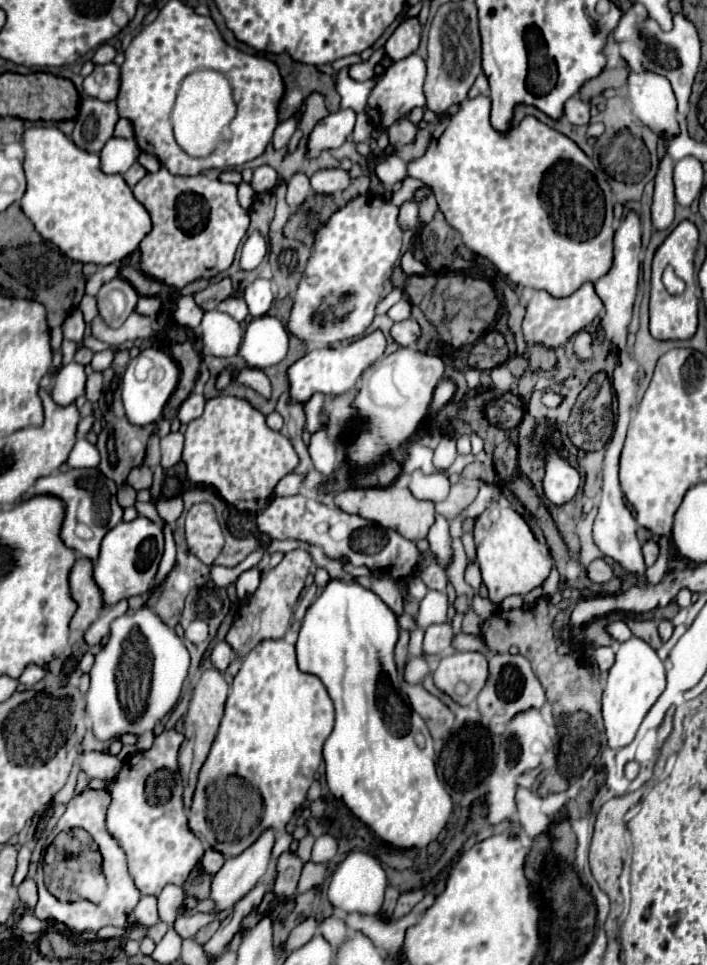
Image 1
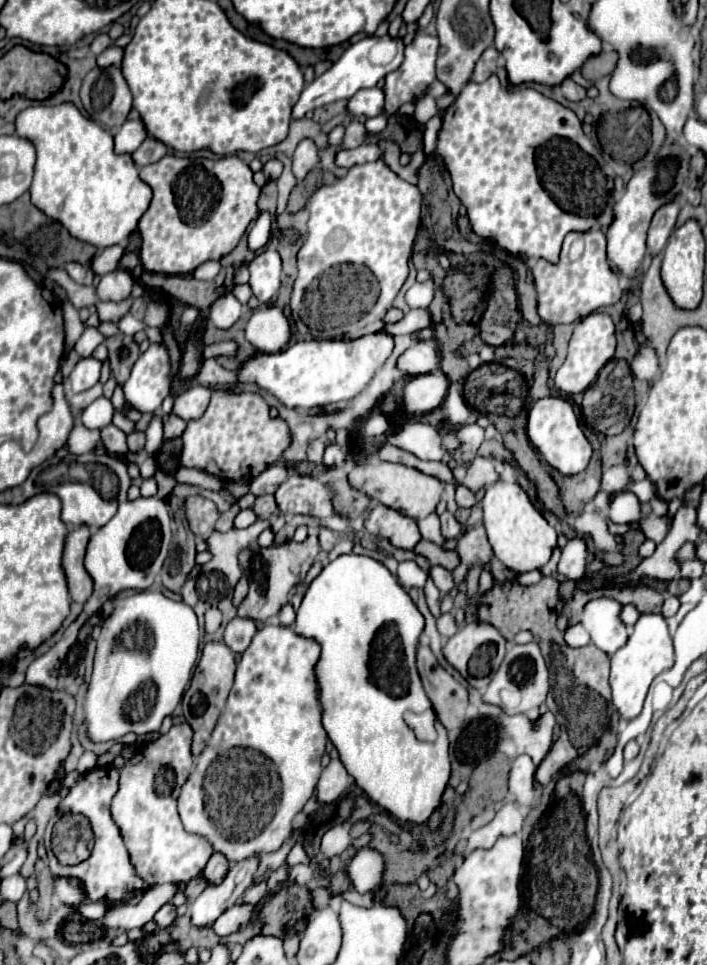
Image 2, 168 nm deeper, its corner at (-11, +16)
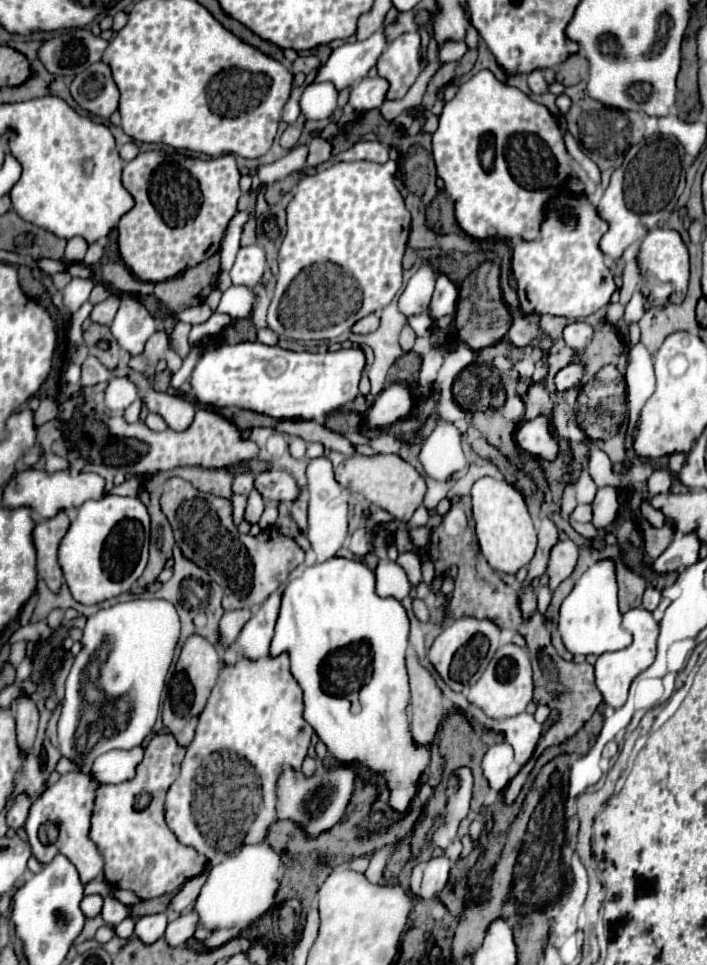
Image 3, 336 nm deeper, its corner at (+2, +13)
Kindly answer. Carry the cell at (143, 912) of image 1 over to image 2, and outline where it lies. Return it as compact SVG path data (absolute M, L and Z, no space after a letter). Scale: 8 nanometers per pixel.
M172 902L164 904L156 916L154 916L154 922L160 926L160 928L168 928L172 922L174 922L174 916L176 916L176 906Z

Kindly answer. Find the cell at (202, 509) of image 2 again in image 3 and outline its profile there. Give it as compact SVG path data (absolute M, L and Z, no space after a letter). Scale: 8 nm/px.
M177 477L167 479L161 497L161 509L173 525L175 543L181 553L189 561L197 563L197 567L207 569L211 575L217 575L219 583L223 579L225 611L245 607L251 609L263 603L289 579L289 573L303 561L303 549L275 527L273 531L261 531L259 535L239 533L233 523L231 501L197 491L189 481Z

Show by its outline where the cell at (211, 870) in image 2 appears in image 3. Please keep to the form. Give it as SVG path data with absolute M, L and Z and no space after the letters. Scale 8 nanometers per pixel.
M205 873L189 879L189 881L183 885L183 889L173 895L173 899L169 901L169 909L175 911L175 913L181 913L181 911L185 911L187 907L191 907L191 905L195 903L197 895L199 895L203 883L205 883Z

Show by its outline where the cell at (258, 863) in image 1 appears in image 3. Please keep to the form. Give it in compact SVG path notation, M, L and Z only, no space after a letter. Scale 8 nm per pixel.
M185 913L179 915L175 921L171 921L167 925L165 931L165 943L169 943L169 947L181 947L187 943L187 939L193 937L197 927L197 913Z

